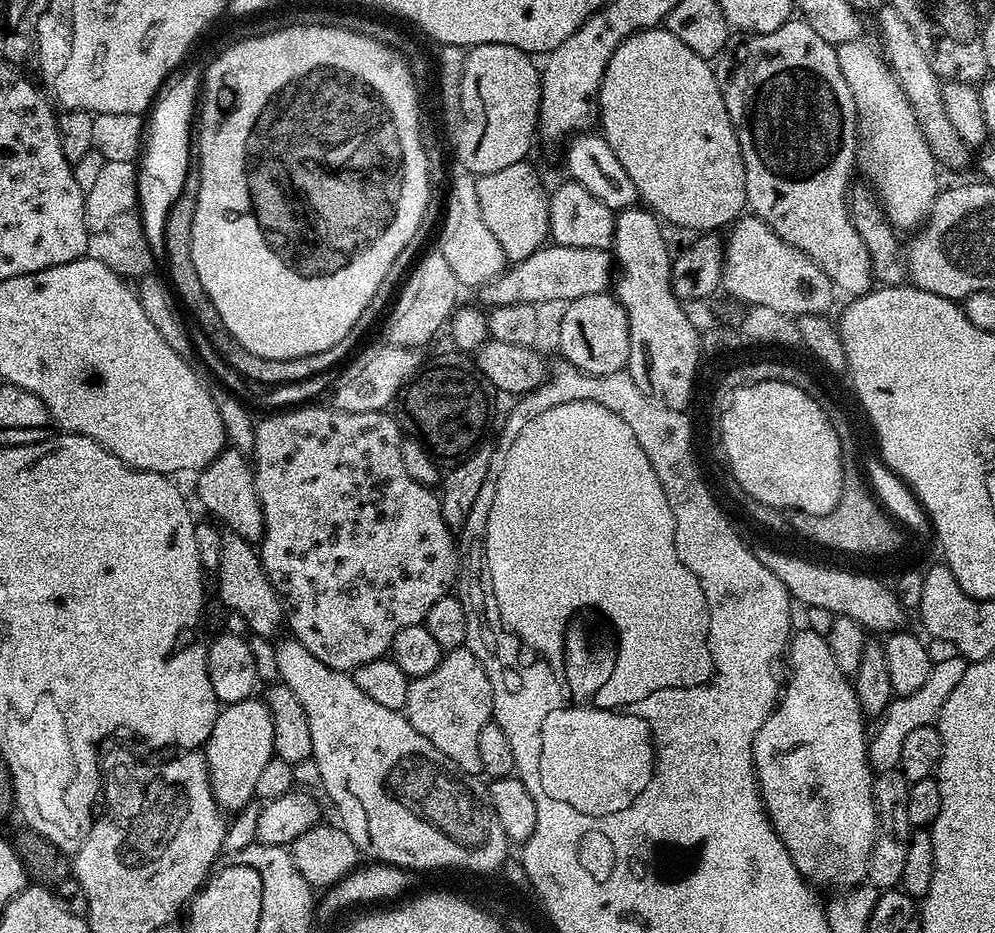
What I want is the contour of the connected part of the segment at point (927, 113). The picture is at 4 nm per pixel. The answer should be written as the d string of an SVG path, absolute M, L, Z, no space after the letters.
M888 2L877 14L876 24L880 27L881 38L884 39L882 54L914 110L918 126L934 154L937 165L944 167L945 164L948 168L966 167L970 149L962 142L962 138L958 138L954 125L950 123L950 117L946 115L946 106L942 106L942 81L934 74L930 58L926 58L922 46L918 46L918 37L915 36L914 30L910 30L910 22L906 22L906 18L902 18L902 14L898 14L898 10L894 10L892 3Z

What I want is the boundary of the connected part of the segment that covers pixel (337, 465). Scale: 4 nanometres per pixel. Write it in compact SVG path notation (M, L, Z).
M296 406L291 410L276 410L268 414L265 420L256 420L254 446L250 456L254 461L256 489L264 515L264 537L258 542L258 551L262 566L274 590L280 595L280 603L286 613L286 624L287 627L292 627L291 635L294 639L302 642L302 646L306 646L306 650L310 650L310 654L314 654L318 662L326 662L326 666L339 672L351 673L366 662L387 657L398 630L424 623L430 606L434 606L438 598L453 591L460 574L461 553L458 551L457 537L456 540L452 537L455 536L453 529L442 518L439 495L429 485L414 482L414 478L406 474L406 466L402 463L402 428L393 417L393 421L388 417L387 411L354 414L341 412L335 406L312 407Z

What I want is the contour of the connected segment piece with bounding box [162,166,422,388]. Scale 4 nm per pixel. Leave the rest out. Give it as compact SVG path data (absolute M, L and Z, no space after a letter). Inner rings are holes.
M189 167L182 194L178 194L178 198L174 198L174 206L170 206L170 214L166 214L162 260L163 263L168 263L169 277L167 276L167 279L170 281L173 293L178 297L179 303L183 305L186 312L186 307L188 307L189 313L187 312L187 315L189 317L192 315L196 319L194 321L195 327L200 328L206 334L206 338L215 346L217 354L241 378L245 381L249 380L252 384L264 384L260 386L277 388L280 384L293 384L294 382L308 380L314 374L331 373L332 368L337 367L336 369L339 369L361 347L360 339L375 326L376 319L380 315L380 319L385 315L386 309L393 303L400 285L404 283L412 265L416 263L422 252L419 239L406 242L406 246L402 246L402 254L398 254L398 258L394 258L386 278L382 278L382 286L378 286L374 298L370 298L366 310L362 310L362 314L358 318L356 325L350 330L350 334L346 334L346 338L342 338L342 342L334 342L334 346L330 346L330 350L318 350L318 354L306 354L302 358L262 358L262 354L253 354L251 350L246 350L246 346L242 346L242 342L238 342L238 338L234 338L234 334L230 334L226 322L222 322L222 318L218 314L214 302L208 298L206 286L202 286L202 278L198 278L198 270L194 270L192 231L194 230L194 210L198 210L199 189L199 167Z

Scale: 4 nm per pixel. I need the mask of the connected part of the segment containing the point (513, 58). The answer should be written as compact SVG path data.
M478 44L467 53L465 58L465 73L462 74L461 84L461 106L460 118L456 132L456 156L460 159L460 168L463 171L472 173L473 176L485 176L494 174L494 170L502 170L506 166L514 166L514 162L525 159L532 148L532 139L535 141L538 136L538 125L540 122L540 73L541 69L535 64L529 53L518 50L509 44Z

